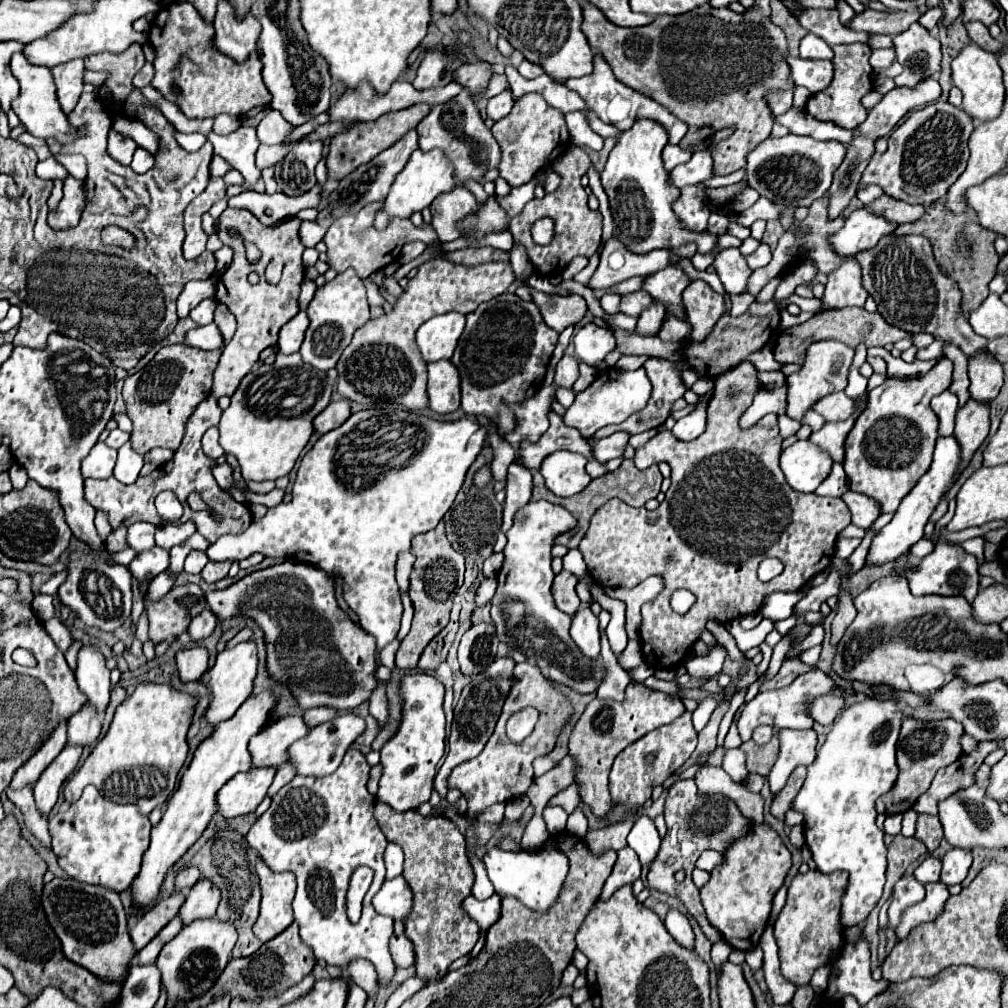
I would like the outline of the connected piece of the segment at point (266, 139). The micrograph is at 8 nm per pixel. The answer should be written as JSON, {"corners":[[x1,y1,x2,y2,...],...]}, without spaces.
{"corners":[[268,110,256,130,258,130,258,140,262,144,282,144,292,126,282,118,282,114,278,114,276,110]]}

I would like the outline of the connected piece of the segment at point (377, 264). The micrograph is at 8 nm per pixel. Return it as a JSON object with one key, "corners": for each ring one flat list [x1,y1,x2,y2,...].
{"corners":[[372,202,372,204,364,206,358,214,344,214,332,222,332,226,328,228,328,232,324,236,324,242,328,246,328,258,330,258,330,266,334,270,344,272,348,268,354,268,356,274,364,280,372,272,378,272,384,266,392,264,398,258,404,244,420,240,426,246,430,246,430,244,438,242,438,236,430,224,414,226,410,220,402,220,402,218,392,218,384,230,376,230,374,216,382,206,384,206,384,202]]}

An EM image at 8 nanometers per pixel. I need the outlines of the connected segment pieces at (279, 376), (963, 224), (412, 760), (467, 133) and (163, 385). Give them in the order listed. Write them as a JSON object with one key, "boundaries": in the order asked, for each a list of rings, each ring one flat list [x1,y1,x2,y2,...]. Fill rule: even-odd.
{"boundaries":[[[276,352,276,362,272,366,262,364,256,372,250,372,240,382,238,390,232,396,232,404,222,412,222,420,218,424,220,446,224,448,224,452,236,456,246,482,276,480,280,476,286,476,294,468,304,446,308,444,314,432,312,420,316,418,316,414,320,414,328,406,330,394,332,394,332,386,326,382,326,372,314,370,314,366,302,362,300,354,286,356,282,352]],[[934,202,926,208,926,212,910,224,902,224,896,228,898,236,904,234,922,234,932,242,934,248,934,258,942,266,942,270,948,270,948,276,954,278,960,284,962,290,962,310,968,314,974,310,974,306,980,306,986,296,988,296,988,284,996,276,996,266,998,266,998,254,994,250,994,238,996,234,990,234,990,230,982,230,976,222,972,222,966,214,954,214,950,212,942,202],[966,236,966,242,970,246,968,252,958,250,958,238]],[[410,674,402,682,404,718,398,734,382,748,382,778,376,798,396,812,418,810,434,790,436,764,444,756,444,686,430,674]],[[466,88,450,102,434,106,430,114,420,122,416,132,418,132,420,150,432,150,432,148,446,150,446,156,454,162,458,184,462,184,468,178,478,182,484,176,484,172,494,170,498,166,498,158,500,158,498,144,492,132,486,128,484,120,480,118,472,94]],[[186,344,164,346,152,362,124,380,124,402,128,418,132,420,132,448,146,454,152,448,176,450,184,438,184,426,194,414,196,406,210,396,212,374,216,370,220,350,198,350]]]}

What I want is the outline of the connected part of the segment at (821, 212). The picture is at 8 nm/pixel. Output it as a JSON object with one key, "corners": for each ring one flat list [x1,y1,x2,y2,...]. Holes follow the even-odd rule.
{"corners":[[826,196,820,198,818,202,812,202,810,208,808,208,808,216,806,216,802,222,798,222,798,226,792,224,792,226,784,232,784,236,778,240,778,246,776,246,776,250,772,252,772,262,770,262,768,266,758,268,758,270,752,272,748,292,750,292,752,296,758,296,760,290,762,290,772,278,776,278,776,276,782,274,782,272,788,272,790,268,794,268,794,266,798,266,798,264,802,264,802,262,806,262,806,260,812,260,812,262,816,264,816,274,826,274,826,276,832,274,832,272,840,266,840,258,830,250,828,238,842,228,844,220,845,218,842,216,831,221,826,218],[798,228,804,230,804,236,796,236,796,230,798,230]]}

